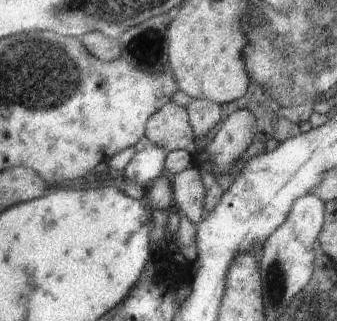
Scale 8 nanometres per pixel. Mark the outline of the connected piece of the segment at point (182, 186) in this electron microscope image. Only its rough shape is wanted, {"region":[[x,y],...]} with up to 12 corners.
{"region":[[199,170],[171,176],[174,208],[195,225],[206,191]]}

